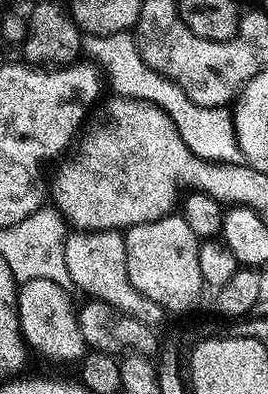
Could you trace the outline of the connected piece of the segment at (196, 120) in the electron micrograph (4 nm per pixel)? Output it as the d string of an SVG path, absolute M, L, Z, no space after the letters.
M130 32L85 35L83 51L88 62L103 76L108 90L110 87L113 95L123 95L128 99L146 99L149 103L154 103L156 107L166 111L171 121L175 121L183 141L187 141L187 147L193 153L204 159L210 159L213 163L240 164L242 162L243 156L237 144L232 110L228 106L195 105L195 101L191 101L191 97L187 97L183 89L179 89L170 79L155 73L155 69L145 64L137 48L136 38Z

